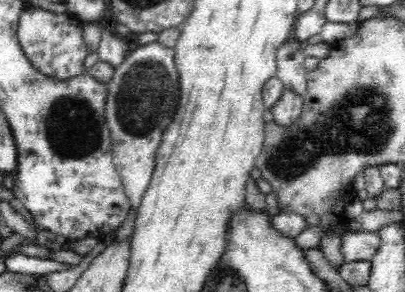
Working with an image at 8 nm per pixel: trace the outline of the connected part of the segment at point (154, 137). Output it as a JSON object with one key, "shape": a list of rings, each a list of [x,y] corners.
{"shape":[[[158,41],[140,45],[125,56],[107,84],[104,117],[111,136],[113,161],[131,208],[136,211],[150,184],[163,132],[175,114],[179,98],[173,58],[173,47],[167,48]]]}

